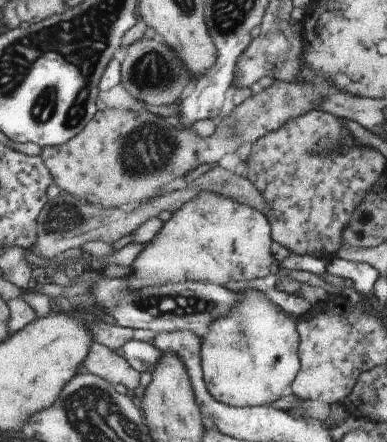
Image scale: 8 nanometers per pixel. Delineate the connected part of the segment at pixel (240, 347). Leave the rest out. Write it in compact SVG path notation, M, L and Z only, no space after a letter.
M261 290L243 291L243 298L227 312L227 316L217 318L211 324L211 332L203 337L202 364L204 379L209 392L221 404L232 407L271 407L283 394L288 392L293 379L300 370L300 359L297 356L297 346L300 344L296 321L285 318L277 302L273 302Z

